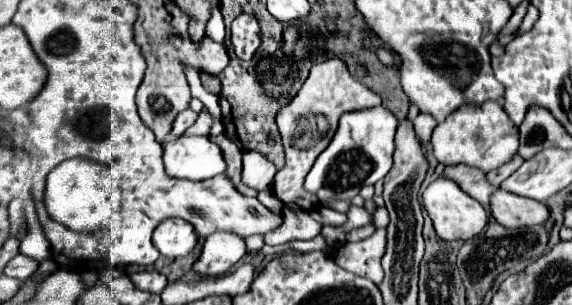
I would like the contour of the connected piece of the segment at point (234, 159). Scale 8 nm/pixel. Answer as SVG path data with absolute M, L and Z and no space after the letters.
M220 135L219 146L223 151L224 160L226 161L225 175L229 177L241 194L249 197L257 197L257 191L246 186L241 181L241 149L233 141L229 141L229 138L225 135Z

